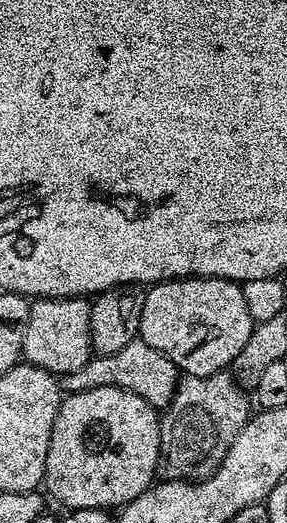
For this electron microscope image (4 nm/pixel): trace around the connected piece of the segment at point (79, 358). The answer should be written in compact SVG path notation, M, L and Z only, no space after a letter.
M87 298L75 299L36 299L29 306L28 320L22 333L22 349L20 350L23 362L33 363L35 367L46 369L54 376L74 373L74 369L82 369L86 361L92 358L94 352L90 341L90 309L91 302Z

